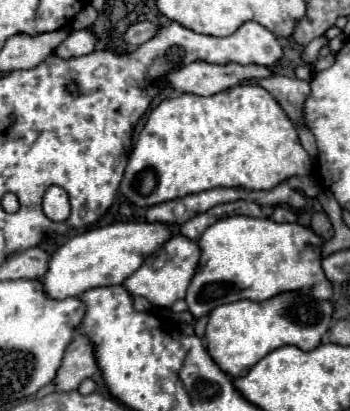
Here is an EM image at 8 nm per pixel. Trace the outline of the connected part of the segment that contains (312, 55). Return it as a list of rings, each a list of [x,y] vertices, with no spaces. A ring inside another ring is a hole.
[[[320,36],[320,38],[314,38],[304,50],[302,50],[302,60],[304,60],[304,64],[314,64],[316,60],[318,60],[318,54],[320,54],[320,48],[326,44],[328,40],[324,38],[324,36]]]

